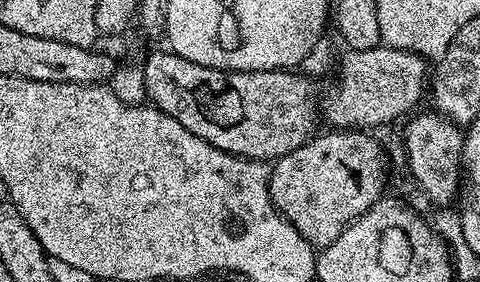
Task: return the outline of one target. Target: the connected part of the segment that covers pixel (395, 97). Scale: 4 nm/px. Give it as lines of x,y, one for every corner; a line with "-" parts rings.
381,43
369,51
352,49
346,55
334,70
335,85
321,93
321,117
331,124
328,126
339,131
367,131
372,128
370,125
387,125
402,113
410,114
410,109
425,97
429,65
416,53
388,49

